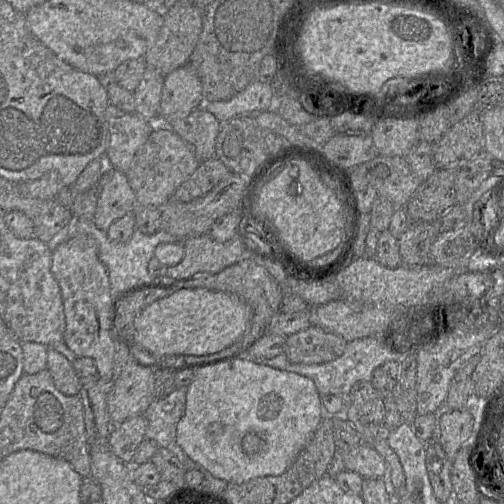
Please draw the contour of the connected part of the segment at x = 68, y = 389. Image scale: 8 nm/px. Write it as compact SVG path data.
M52 348L47 350L47 369L57 390L66 396L79 395L82 382L76 375L72 363Z

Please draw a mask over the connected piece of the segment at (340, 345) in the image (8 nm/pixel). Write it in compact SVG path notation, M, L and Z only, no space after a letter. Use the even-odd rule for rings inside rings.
M311 325L286 337L283 353L298 364L322 364L340 357L347 341L319 326Z

